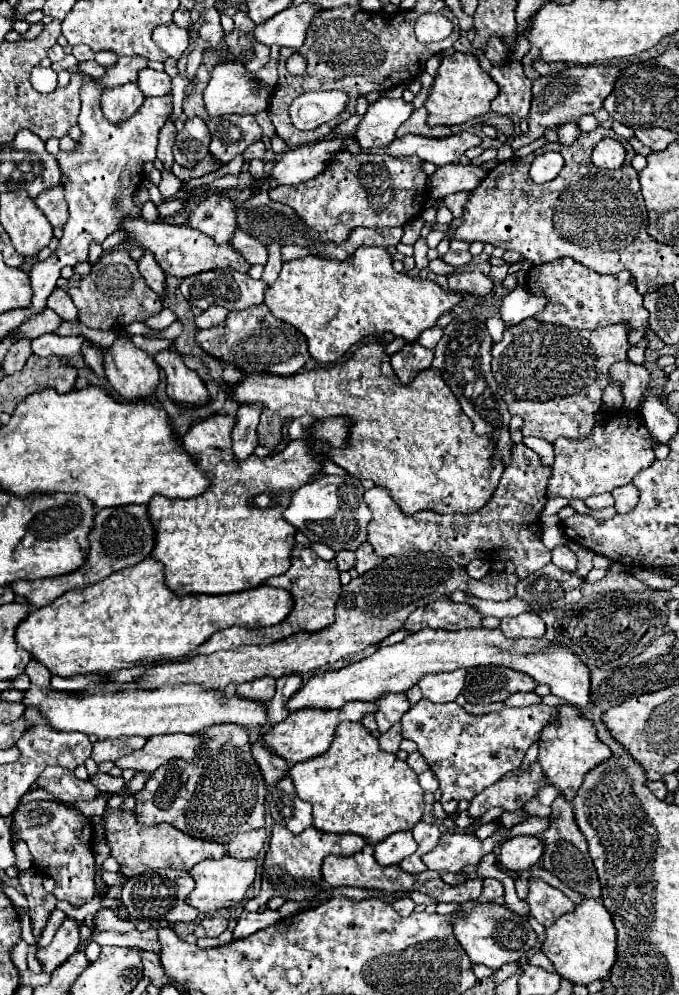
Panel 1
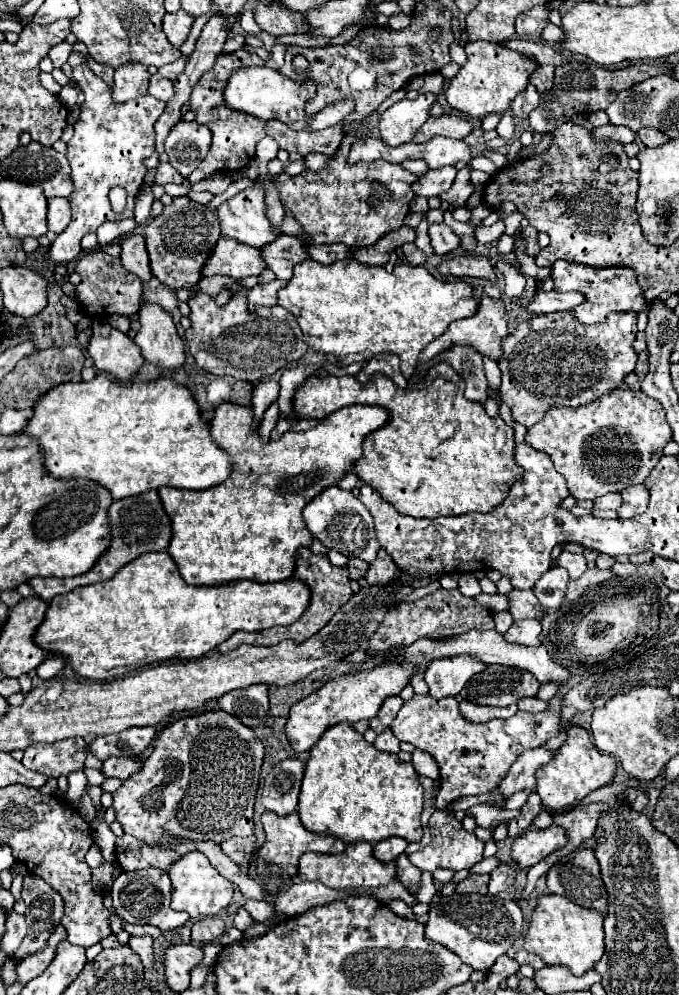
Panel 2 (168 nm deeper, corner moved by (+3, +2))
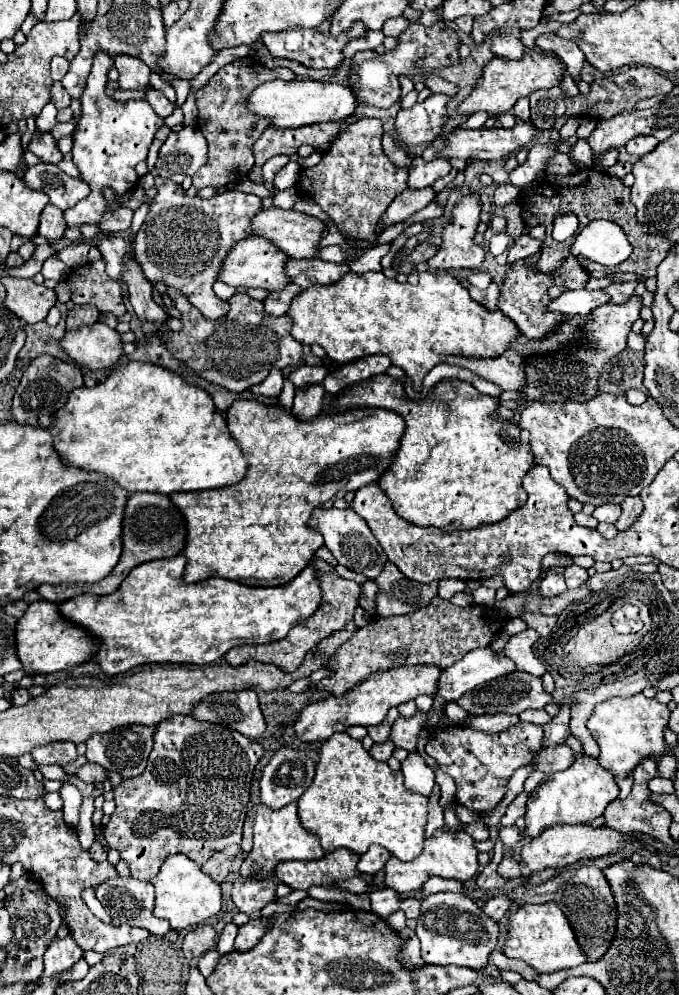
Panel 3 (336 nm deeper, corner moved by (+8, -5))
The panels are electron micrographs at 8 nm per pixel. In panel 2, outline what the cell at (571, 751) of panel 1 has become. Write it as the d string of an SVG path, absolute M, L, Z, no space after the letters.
M571 725L567 729L567 743L557 751L557 755L553 757L553 763L539 767L535 773L537 795L541 797L545 811L563 813L579 805L583 797L589 795L591 791L611 783L615 777L615 771L617 771L617 761L611 755L599 753L597 747L591 743L589 733L585 729Z

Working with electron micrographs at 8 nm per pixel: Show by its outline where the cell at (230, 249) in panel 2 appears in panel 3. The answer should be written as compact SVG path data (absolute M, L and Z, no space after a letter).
M246 238L240 240L236 246L232 246L232 250L228 252L228 256L222 262L218 280L226 282L228 286L244 286L244 288L264 288L264 290L280 290L288 284L286 276L284 276L284 262L288 260L288 256L280 250L276 250L268 240L264 238Z

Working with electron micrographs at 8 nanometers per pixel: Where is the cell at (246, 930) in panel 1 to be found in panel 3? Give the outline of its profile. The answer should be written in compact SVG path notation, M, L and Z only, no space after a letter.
M234 922L226 924L224 930L222 930L222 934L220 934L220 938L218 938L216 950L218 950L220 954L232 952L232 950L234 950L234 938L236 938L236 934L238 934L238 926L236 926Z

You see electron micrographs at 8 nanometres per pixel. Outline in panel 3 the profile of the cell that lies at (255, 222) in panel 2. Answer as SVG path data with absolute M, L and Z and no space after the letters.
M262 208L254 214L254 218L250 220L252 226L252 234L250 236L260 236L268 242L272 242L278 250L282 250L284 254L288 254L290 258L316 258L318 252L318 242L324 230L324 222L296 212L296 210L280 210L280 208Z

